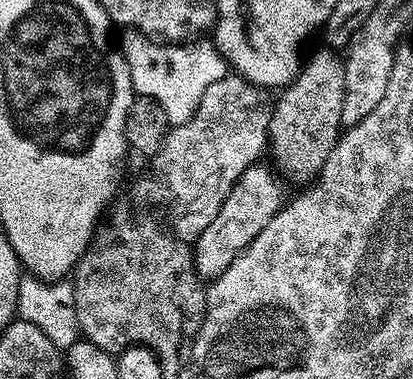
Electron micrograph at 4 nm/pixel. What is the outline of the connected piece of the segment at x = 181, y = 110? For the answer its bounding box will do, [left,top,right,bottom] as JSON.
[119,28,226,127]

